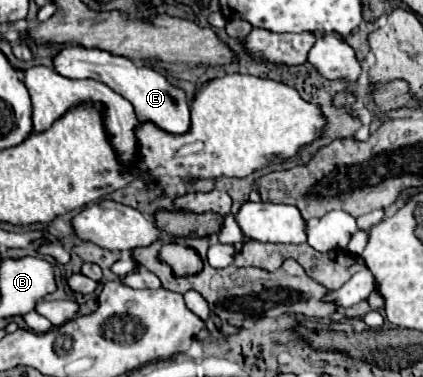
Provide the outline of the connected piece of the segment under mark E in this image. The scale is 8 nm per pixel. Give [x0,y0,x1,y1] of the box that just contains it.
[53,44,189,134]

